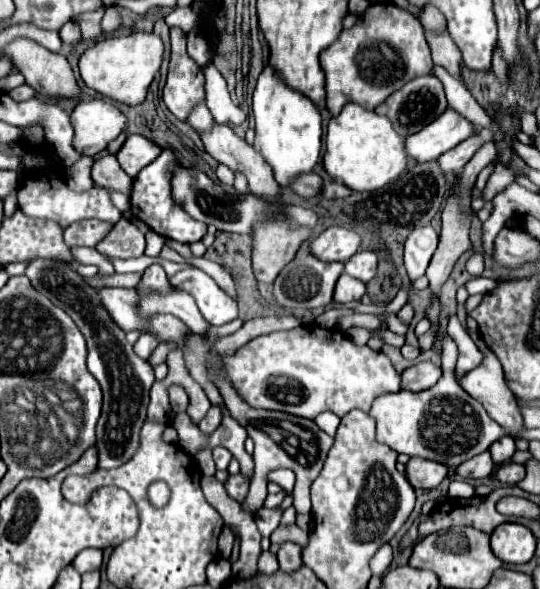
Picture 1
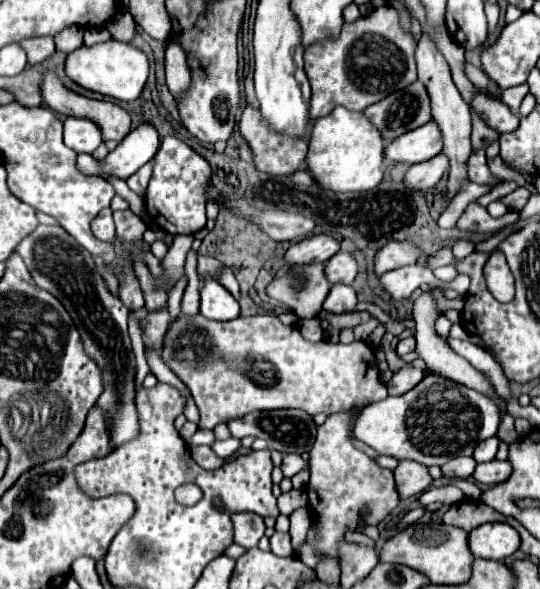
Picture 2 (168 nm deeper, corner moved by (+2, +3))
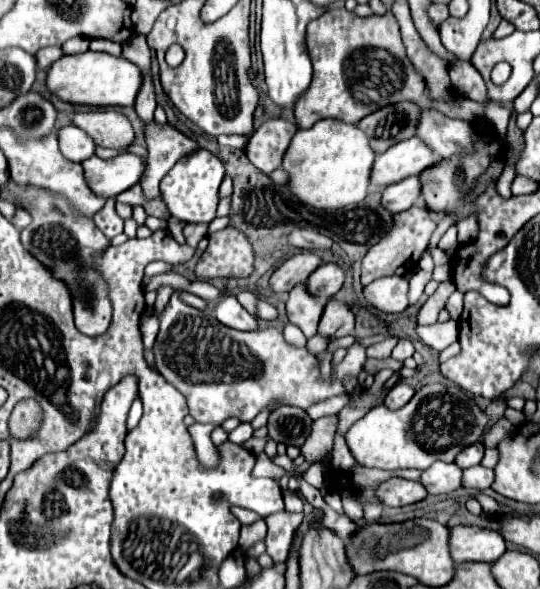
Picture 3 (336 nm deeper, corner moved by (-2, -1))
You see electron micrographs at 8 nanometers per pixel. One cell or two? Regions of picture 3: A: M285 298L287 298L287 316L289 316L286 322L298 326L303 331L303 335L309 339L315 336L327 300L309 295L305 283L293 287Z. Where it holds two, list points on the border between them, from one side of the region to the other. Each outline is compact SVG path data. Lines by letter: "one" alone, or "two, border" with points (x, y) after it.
A: one

